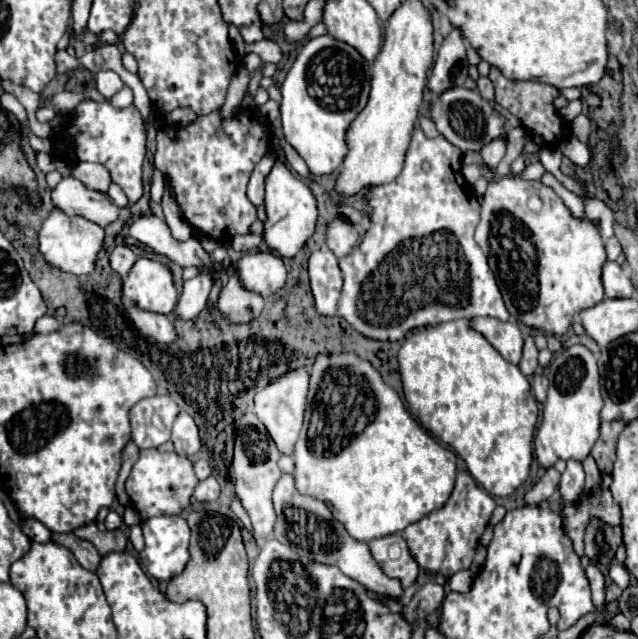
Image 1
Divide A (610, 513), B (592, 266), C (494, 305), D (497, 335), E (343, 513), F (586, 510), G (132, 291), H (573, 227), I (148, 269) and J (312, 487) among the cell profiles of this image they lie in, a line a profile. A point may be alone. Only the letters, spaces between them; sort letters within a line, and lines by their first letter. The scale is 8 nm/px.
A F
B H
C
D
E J
G I

